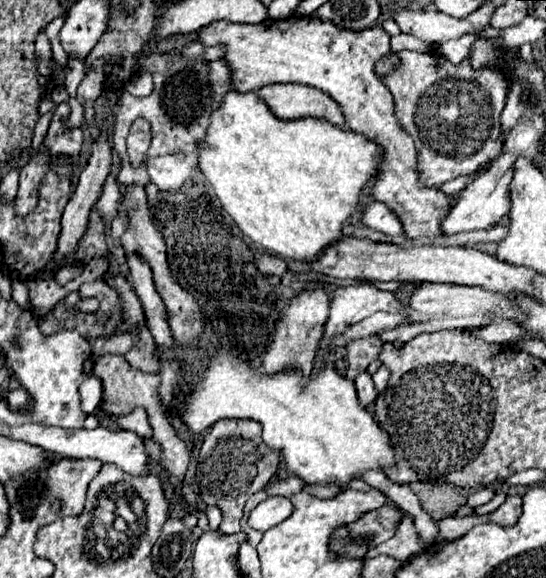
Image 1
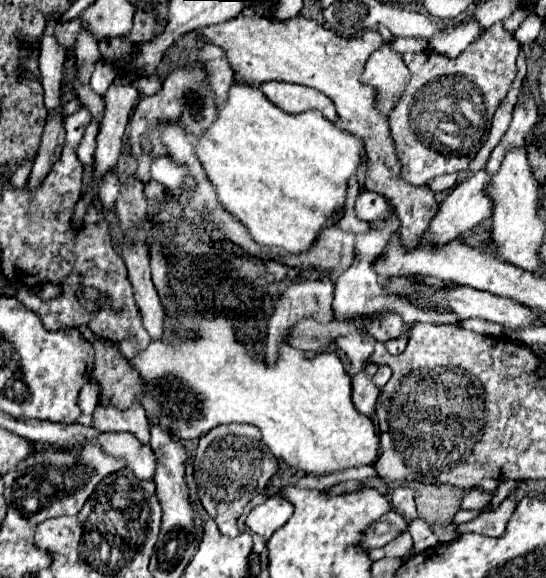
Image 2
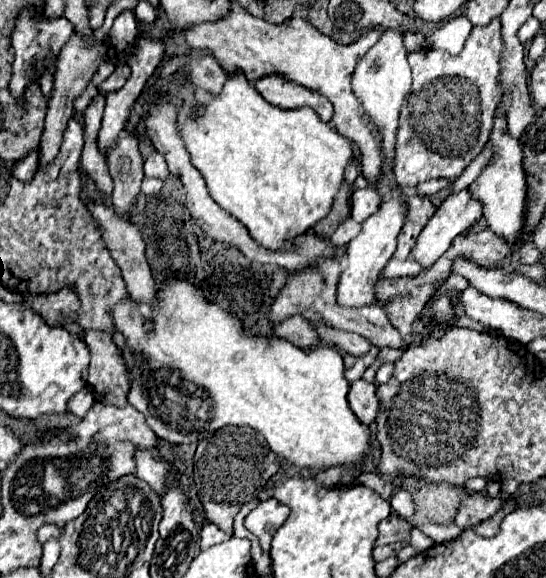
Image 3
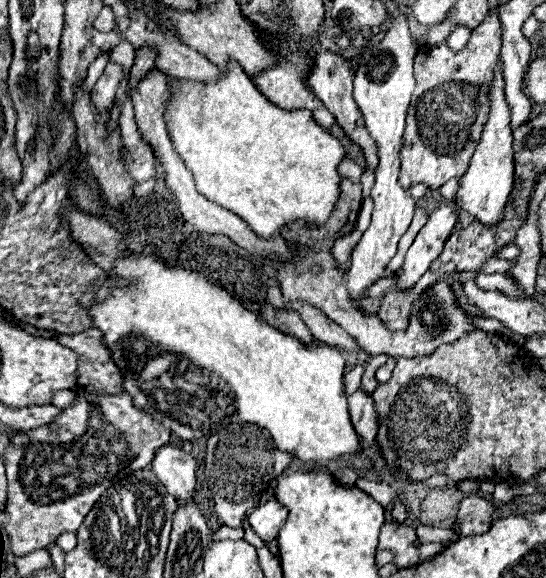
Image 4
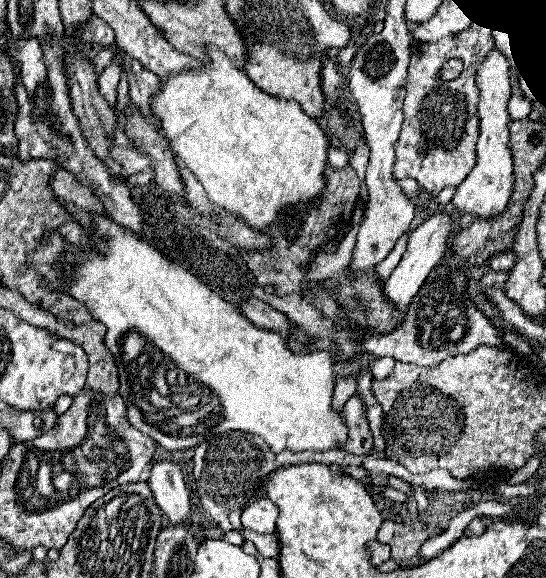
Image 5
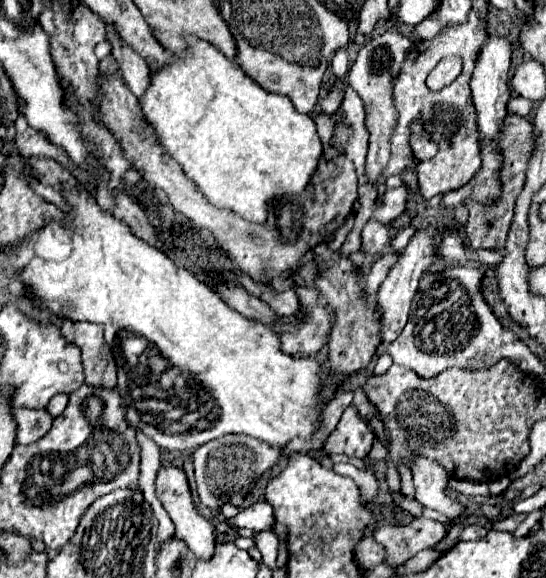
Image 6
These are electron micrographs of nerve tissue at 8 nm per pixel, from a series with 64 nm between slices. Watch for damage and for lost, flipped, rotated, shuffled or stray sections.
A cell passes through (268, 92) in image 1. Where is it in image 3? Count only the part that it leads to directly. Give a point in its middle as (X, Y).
(284, 94)

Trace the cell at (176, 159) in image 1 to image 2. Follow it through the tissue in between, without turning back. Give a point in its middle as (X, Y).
(171, 174)

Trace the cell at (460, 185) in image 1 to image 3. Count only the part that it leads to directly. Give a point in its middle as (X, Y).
(433, 187)

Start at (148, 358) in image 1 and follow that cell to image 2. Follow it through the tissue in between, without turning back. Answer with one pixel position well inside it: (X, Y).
(36, 238)

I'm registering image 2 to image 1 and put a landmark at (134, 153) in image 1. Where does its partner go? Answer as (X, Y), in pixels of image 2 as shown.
(143, 155)

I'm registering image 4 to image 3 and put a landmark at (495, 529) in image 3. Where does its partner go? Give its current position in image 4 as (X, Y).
(495, 531)

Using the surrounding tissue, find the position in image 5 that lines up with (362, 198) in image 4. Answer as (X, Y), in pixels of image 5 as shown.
(357, 193)

